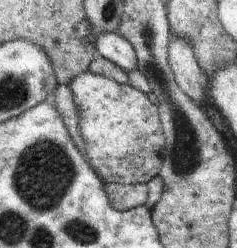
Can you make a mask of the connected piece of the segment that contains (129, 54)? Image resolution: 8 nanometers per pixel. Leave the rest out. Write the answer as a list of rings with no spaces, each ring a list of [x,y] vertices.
[[[96,32],[94,46],[99,56],[114,62],[127,73],[138,70],[138,61],[132,44],[117,32]]]

